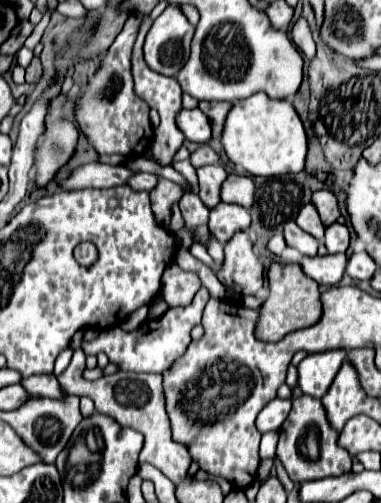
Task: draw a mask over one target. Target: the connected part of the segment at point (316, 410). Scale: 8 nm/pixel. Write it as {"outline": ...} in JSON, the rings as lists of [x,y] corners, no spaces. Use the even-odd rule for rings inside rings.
{"outline":[[[303,394],[299,398],[293,398],[293,410],[279,428],[279,444],[275,458],[281,460],[283,468],[287,470],[293,482],[341,476],[351,470],[351,456],[347,450],[337,446],[337,438],[339,434],[329,426],[321,400]]]}

